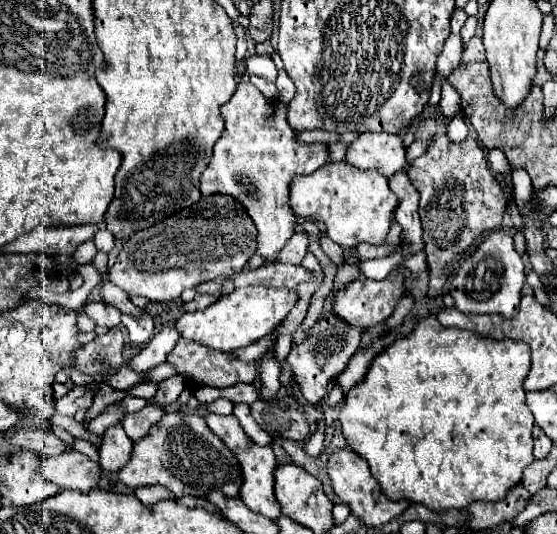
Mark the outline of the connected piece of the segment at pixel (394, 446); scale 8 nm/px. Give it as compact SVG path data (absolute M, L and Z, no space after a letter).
M422 317L416 325L416 329L404 337L398 339L394 345L384 349L370 365L366 377L362 383L358 383L354 389L348 391L342 411L340 411L340 423L342 423L342 433L344 439L348 441L348 447L364 457L370 465L370 471L374 479L380 483L382 493L388 499L406 499L414 503L422 503L432 511L448 511L448 509L464 509L472 501L500 501L506 491L514 485L520 483L524 467L528 467L534 461L532 447L532 427L534 419L530 409L524 403L524 389L522 383L526 379L526 371L530 371L530 347L526 343L518 343L512 339L502 339L502 341L492 341L492 339L480 339L478 335L462 329L444 329L436 317Z

